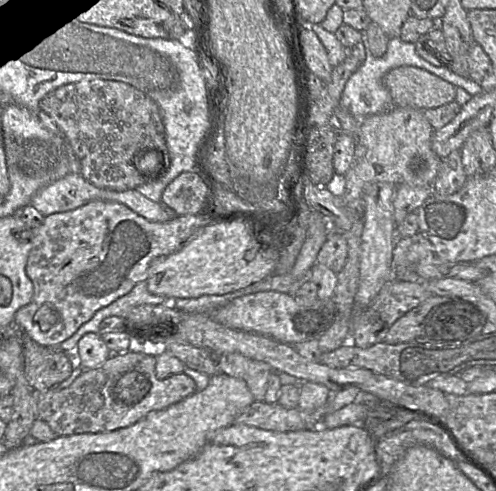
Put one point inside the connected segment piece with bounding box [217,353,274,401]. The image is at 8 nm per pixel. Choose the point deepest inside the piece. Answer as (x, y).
(255, 373)

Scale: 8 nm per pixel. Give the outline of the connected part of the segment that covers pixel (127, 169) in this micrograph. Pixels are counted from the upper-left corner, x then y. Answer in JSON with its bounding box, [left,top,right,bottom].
[39,79,169,191]

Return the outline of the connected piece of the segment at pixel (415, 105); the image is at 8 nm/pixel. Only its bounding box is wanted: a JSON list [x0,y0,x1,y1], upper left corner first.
[383,66,457,110]

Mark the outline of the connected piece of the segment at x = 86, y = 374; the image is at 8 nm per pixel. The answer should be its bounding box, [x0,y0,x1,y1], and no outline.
[37,352,196,436]

